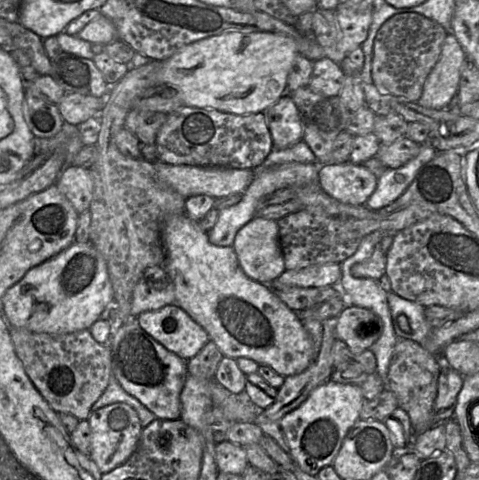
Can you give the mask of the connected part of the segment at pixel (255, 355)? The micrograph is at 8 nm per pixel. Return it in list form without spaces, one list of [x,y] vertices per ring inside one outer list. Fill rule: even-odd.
[[[186,213],[165,218],[161,241],[165,251],[163,267],[174,285],[175,303],[204,328],[224,356],[252,359],[285,377],[299,374],[311,364],[315,358],[313,341],[297,313],[283,303],[267,284],[254,281],[244,273],[232,246],[212,244],[207,232]]]

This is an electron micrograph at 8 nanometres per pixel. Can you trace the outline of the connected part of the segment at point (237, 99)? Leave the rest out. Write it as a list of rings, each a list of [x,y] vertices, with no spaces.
[[[227,31],[185,45],[171,57],[162,60],[159,71],[155,73],[155,86],[173,85],[184,106],[214,108],[236,115],[263,112],[287,93],[287,76],[298,54],[295,40],[284,34]]]

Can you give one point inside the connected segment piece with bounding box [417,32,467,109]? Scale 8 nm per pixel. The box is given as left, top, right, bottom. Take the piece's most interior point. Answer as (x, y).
(441, 85)

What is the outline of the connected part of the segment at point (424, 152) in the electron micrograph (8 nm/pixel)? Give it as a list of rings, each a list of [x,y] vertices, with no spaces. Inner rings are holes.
[[[428,142],[420,144],[420,152],[399,168],[387,168],[377,178],[377,186],[366,201],[371,210],[380,210],[397,200],[414,180],[420,168],[434,158],[437,150]]]

